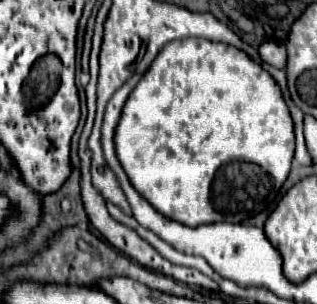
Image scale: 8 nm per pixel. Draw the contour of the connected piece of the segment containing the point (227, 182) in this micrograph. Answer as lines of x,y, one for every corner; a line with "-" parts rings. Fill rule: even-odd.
185,38
185,40
169,42
159,52
159,56
151,64
151,68
145,72
141,82
135,86
135,90
131,92
123,108
123,118
119,120
119,126
115,130
115,148
117,148
119,162
123,170
127,172
135,190
139,190
139,194
143,194
147,202
155,206
155,210
163,212
163,216
175,218
177,222
183,222
187,226
201,226
207,222
235,222
237,224
237,222
257,216
259,212
263,212
277,200
279,190
289,176
291,162
295,156
295,134
293,134
293,118
281,96
281,90
277,82
273,80
273,76
265,68
261,68
261,64
257,64
253,58
249,58
245,52
237,50
231,44
219,44
219,42
211,42
203,38

